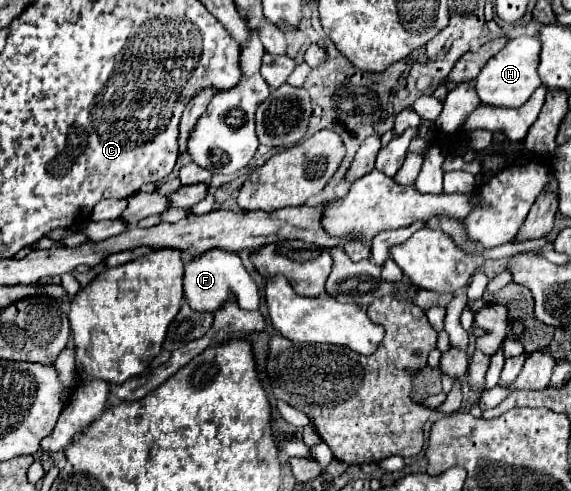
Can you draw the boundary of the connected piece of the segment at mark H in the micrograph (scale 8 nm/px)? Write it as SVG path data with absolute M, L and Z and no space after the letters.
M520 36L520 38L508 40L506 46L484 64L484 68L476 78L476 92L480 102L486 106L500 106L500 108L522 106L530 98L530 94L542 84L536 72L540 62L538 56L540 56L540 40L536 36L534 38Z

